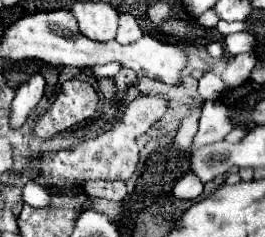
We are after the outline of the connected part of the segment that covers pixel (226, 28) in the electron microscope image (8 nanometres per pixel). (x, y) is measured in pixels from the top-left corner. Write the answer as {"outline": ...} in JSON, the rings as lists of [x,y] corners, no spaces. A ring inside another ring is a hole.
{"outline":[[[220,20],[216,28],[223,36],[227,36],[238,32],[247,32],[249,25],[245,22],[227,22]]]}

